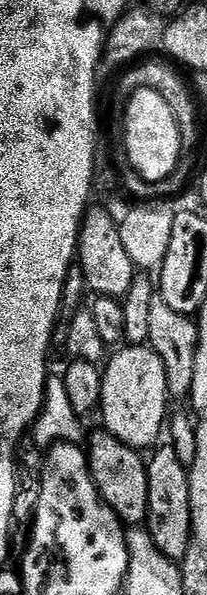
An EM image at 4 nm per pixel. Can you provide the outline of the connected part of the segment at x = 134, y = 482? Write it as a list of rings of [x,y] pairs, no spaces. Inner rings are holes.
[[[99,428],[92,436],[91,443],[86,443],[85,453],[87,466],[91,469],[91,479],[95,481],[95,487],[103,497],[103,503],[128,527],[135,528],[146,523],[149,480],[144,455],[134,446],[126,446],[124,442],[117,440],[117,436],[113,436],[106,428]]]

